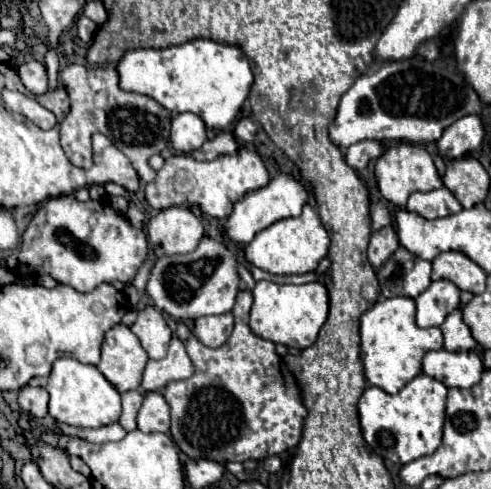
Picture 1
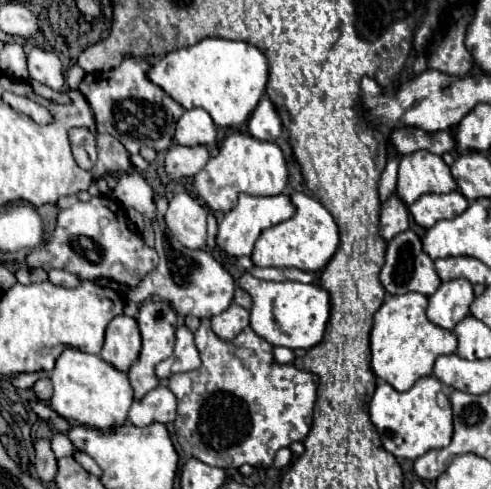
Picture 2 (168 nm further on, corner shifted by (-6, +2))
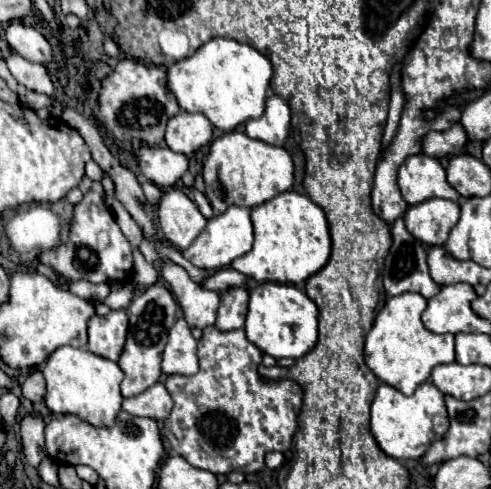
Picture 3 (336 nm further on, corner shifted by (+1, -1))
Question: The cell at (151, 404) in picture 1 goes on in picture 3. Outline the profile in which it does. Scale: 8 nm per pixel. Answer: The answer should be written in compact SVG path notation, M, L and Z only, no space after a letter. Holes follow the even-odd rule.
M156 382L154 386L146 388L142 394L126 398L122 402L122 410L126 410L132 416L146 416L154 420L166 420L174 402L162 382Z

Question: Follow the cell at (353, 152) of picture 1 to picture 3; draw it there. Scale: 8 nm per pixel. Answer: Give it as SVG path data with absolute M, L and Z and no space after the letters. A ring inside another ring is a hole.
M458 122L448 132L428 132L428 136L424 136L424 152L434 158L446 154L454 156L464 150L466 142L468 142L468 134L464 126Z

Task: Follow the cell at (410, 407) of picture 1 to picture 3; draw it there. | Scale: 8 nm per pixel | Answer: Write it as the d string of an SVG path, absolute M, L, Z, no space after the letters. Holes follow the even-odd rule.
M432 382L420 384L412 396L404 396L390 384L380 384L376 398L372 402L370 430L380 448L388 456L398 460L402 458L418 460L426 454L432 442L444 436L444 432L448 430L448 412L444 404L444 394Z

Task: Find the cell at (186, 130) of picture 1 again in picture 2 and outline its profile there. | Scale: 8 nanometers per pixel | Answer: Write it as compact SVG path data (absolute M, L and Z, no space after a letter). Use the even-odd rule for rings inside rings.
M189 109L181 115L175 129L179 145L209 145L217 139L217 127L205 109Z

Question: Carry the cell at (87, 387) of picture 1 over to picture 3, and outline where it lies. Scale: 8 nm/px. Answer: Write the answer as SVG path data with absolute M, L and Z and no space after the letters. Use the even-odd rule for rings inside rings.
M60 346L42 366L46 378L46 406L56 414L76 414L82 420L88 420L92 426L112 426L116 414L122 406L120 382L124 378L122 368L102 356L96 356L88 350L74 346Z

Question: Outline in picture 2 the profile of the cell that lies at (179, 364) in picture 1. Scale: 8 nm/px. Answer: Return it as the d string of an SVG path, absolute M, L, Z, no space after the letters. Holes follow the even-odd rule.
M177 327L177 341L175 341L175 353L161 361L155 367L157 379L169 379L173 373L183 373L183 371L193 371L199 369L201 359L197 353L197 347L193 343L193 333L187 327Z

